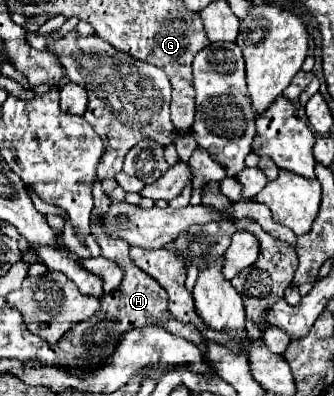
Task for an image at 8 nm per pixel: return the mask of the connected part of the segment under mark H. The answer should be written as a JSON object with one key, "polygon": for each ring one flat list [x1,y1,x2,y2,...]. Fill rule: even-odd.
{"polygon":[[94,180,94,214,90,218,92,222,92,236,96,238,96,242,102,248,102,256,108,258,110,262,116,262,122,270,124,270,124,280,120,284,118,290,114,290,112,296,104,296,100,302,100,312,96,312,92,318,78,322,78,326,74,330,78,330,78,336,74,336,74,350,94,350,94,356,112,356,114,350,118,348,118,342,122,340,122,336,132,330,132,328,144,328,144,326,166,326,168,332,182,336,186,340,190,340,192,344,202,344,202,332,190,324,190,322,178,322,168,310,166,310,166,290,162,290,162,286,158,286,158,282,154,282,146,272,138,270,138,266,134,266,134,262,130,262,128,250,130,246,126,246,126,242,116,240,116,238,108,238,102,230,100,230,100,218,106,212,106,206,110,204,108,196,104,194,100,180]]}

